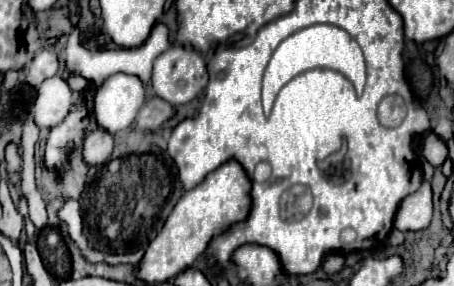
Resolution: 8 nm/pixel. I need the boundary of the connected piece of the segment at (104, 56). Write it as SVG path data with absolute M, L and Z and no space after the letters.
M157 23L153 27L153 31L151 31L151 35L149 35L149 39L145 41L145 44L135 47L135 49L91 49L91 47L85 47L81 43L81 29L75 29L69 35L65 55L67 55L67 67L73 73L79 73L79 75L87 77L91 83L101 83L103 79L107 79L113 73L124 72L129 75L138 76L146 85L151 79L155 59L166 51L169 46L169 29L163 23Z

